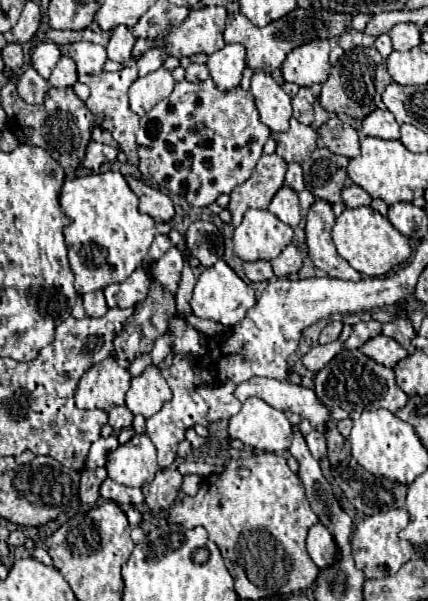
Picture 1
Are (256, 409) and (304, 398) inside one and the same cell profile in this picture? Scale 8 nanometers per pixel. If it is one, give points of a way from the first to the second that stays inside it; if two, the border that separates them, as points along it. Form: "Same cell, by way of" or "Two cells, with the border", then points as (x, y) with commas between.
Two cells, with the border (242, 403), (252, 397), (260, 398), (273, 406), (273, 408), (285, 413)

